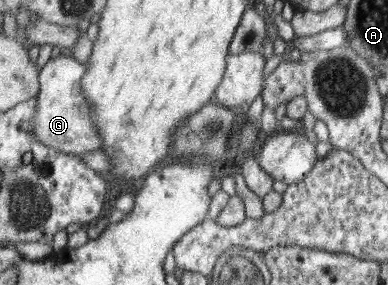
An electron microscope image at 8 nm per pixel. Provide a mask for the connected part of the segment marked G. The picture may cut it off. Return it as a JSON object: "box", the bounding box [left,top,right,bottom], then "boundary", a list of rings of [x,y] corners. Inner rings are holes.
{"box":[28,55,102,155],"boundary":[[[70,55],[53,57],[40,69],[39,112],[36,112],[35,120],[28,121],[28,128],[36,132],[40,142],[66,154],[81,155],[102,148],[100,130],[96,130],[96,122],[92,120],[92,106],[84,96],[86,71],[88,64],[78,62]]]}

